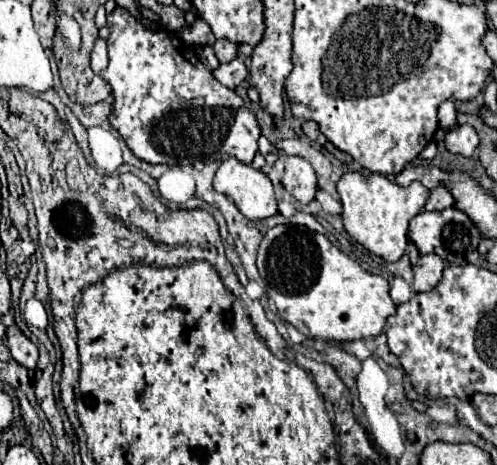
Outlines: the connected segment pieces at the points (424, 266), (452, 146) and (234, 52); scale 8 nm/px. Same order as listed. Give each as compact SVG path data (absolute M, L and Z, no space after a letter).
M422 255L414 267L412 289L416 293L434 289L442 279L442 269L444 269L444 261L438 255Z
M456 125L450 131L446 131L442 143L450 153L460 153L464 157L470 157L478 147L478 133L472 125Z
M226 39L216 41L212 45L212 49L214 49L214 53L216 53L216 57L218 57L220 63L230 63L232 59L238 57L238 45L232 43L232 41L226 41Z

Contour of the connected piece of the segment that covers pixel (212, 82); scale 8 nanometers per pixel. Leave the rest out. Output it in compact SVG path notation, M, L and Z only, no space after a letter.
M116 7L108 13L108 55L110 63L102 73L102 79L112 87L112 113L108 117L110 125L124 137L128 149L146 163L166 163L166 165L192 165L196 161L224 161L226 157L236 157L242 163L252 163L258 151L260 127L254 113L246 107L244 99L218 83L210 69L206 69L196 49L184 43L176 33L152 31L144 27L128 9Z

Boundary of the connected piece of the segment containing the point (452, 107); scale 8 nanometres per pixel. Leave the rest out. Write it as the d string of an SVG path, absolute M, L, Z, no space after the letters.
M448 99L448 101L444 101L442 105L440 105L440 109L438 109L438 121L440 121L440 127L444 127L444 129L448 129L448 127L452 127L454 123L456 123L456 103L452 101L452 99Z

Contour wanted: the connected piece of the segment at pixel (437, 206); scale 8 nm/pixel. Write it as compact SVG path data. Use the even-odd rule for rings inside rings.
M436 187L432 191L432 195L428 197L426 209L428 211L442 211L446 207L452 207L452 193L450 191L444 191L444 187Z

